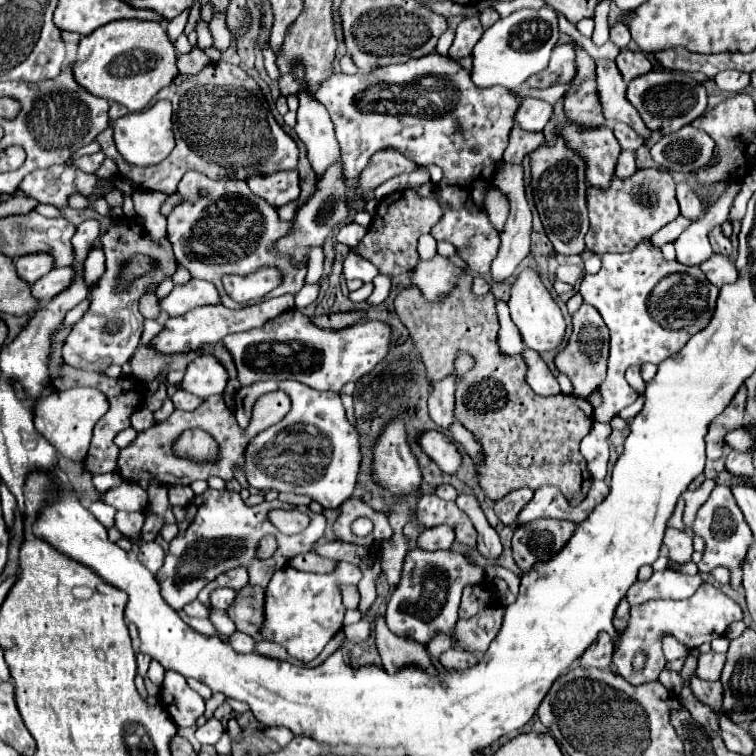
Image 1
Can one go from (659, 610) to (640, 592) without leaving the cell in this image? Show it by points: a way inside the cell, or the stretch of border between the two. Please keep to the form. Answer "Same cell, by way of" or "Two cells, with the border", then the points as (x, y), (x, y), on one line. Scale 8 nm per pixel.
Two cells, with the border (630, 606), (640, 605), (650, 600), (688, 599), (706, 580)

